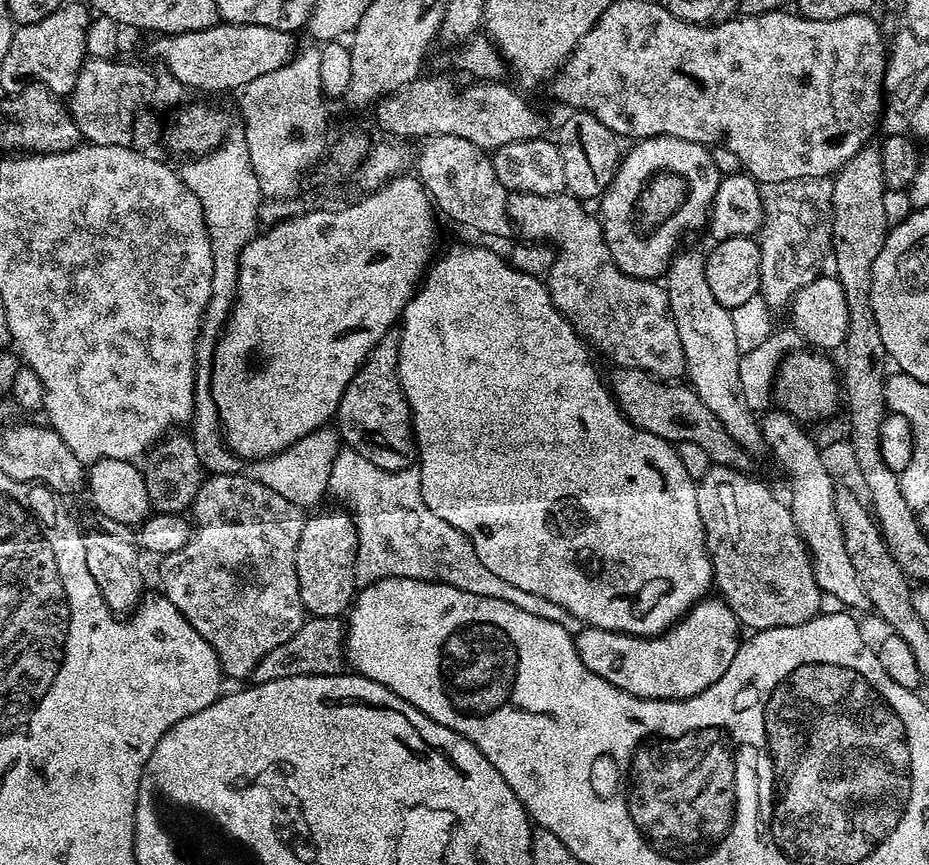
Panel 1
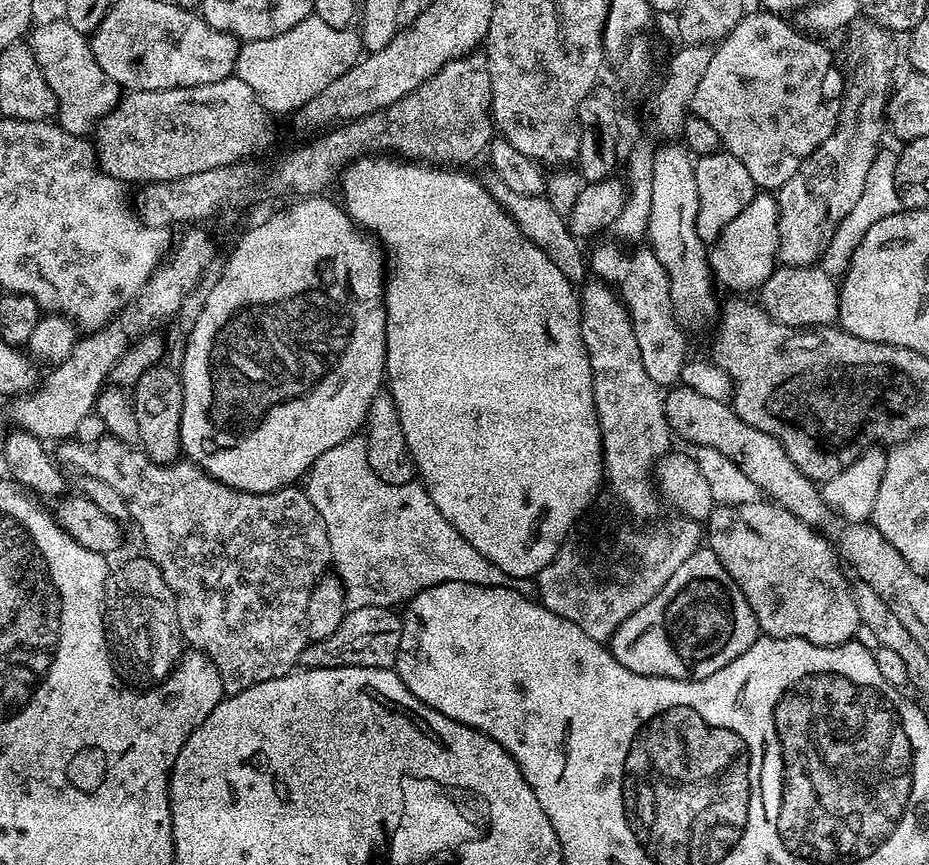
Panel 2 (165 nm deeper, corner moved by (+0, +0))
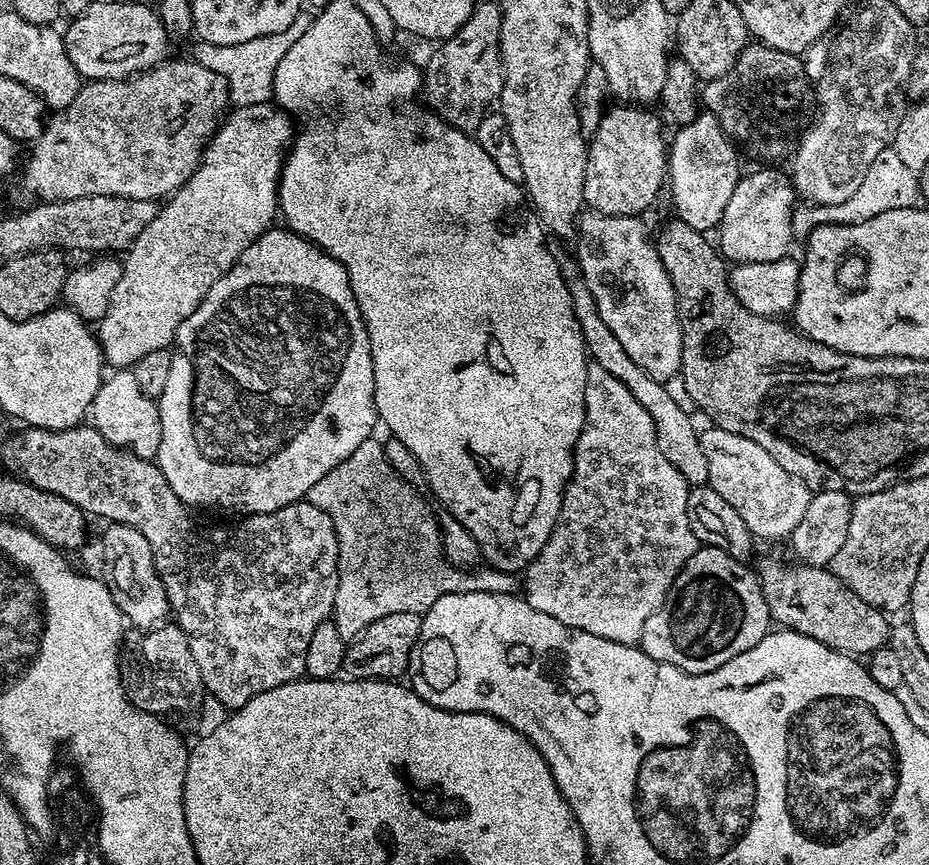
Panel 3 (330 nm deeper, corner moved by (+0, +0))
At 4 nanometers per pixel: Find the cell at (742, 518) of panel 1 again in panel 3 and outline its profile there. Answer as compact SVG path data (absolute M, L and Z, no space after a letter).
M791 563L764 564L758 568L760 589L766 598L768 615L775 623L776 620L780 623L777 625L781 629L809 636L822 642L827 648L833 648L836 652L846 652L857 658L867 658L889 643L890 620L881 609L862 602L862 598L858 598L858 594L854 594L854 590L847 588L827 567Z

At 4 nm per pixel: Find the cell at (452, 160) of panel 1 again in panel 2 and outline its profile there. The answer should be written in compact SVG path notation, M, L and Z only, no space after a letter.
M499 179L490 180L486 184L490 195L508 213L508 217L516 223L520 233L538 250L542 250L542 254L546 254L546 258L550 258L550 262L554 262L554 266L558 266L558 270L562 270L562 274L567 280L579 282L584 276L584 266L586 270L586 256L580 253L581 241L569 231L565 217L558 214L558 210L551 204L547 195L515 193Z

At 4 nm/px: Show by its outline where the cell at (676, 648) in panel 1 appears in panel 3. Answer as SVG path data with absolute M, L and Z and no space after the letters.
M702 546L698 549L690 559L684 563L682 570L678 574L678 578L674 578L672 589L668 591L666 606L654 610L654 614L650 614L650 618L646 618L646 626L642 626L642 634L638 641L639 648L646 654L650 654L650 658L654 658L663 664L669 664L675 668L681 668L683 672L709 672L718 666L722 666L726 662L730 662L730 658L734 658L738 654L742 654L746 650L750 650L750 646L754 646L763 636L767 636L770 631L770 617L768 615L768 607L766 606L766 598L760 589L760 577L755 571L748 569L749 565L742 560L736 560L728 552L723 552L721 548L713 548L711 546Z

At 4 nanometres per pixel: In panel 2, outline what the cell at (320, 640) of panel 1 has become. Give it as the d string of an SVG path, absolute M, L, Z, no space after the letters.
M366 606L345 611L342 626L330 634L330 638L313 640L304 645L298 664L301 669L309 668L392 668L396 662L396 655L400 652L400 629L402 620L395 616L392 608Z

